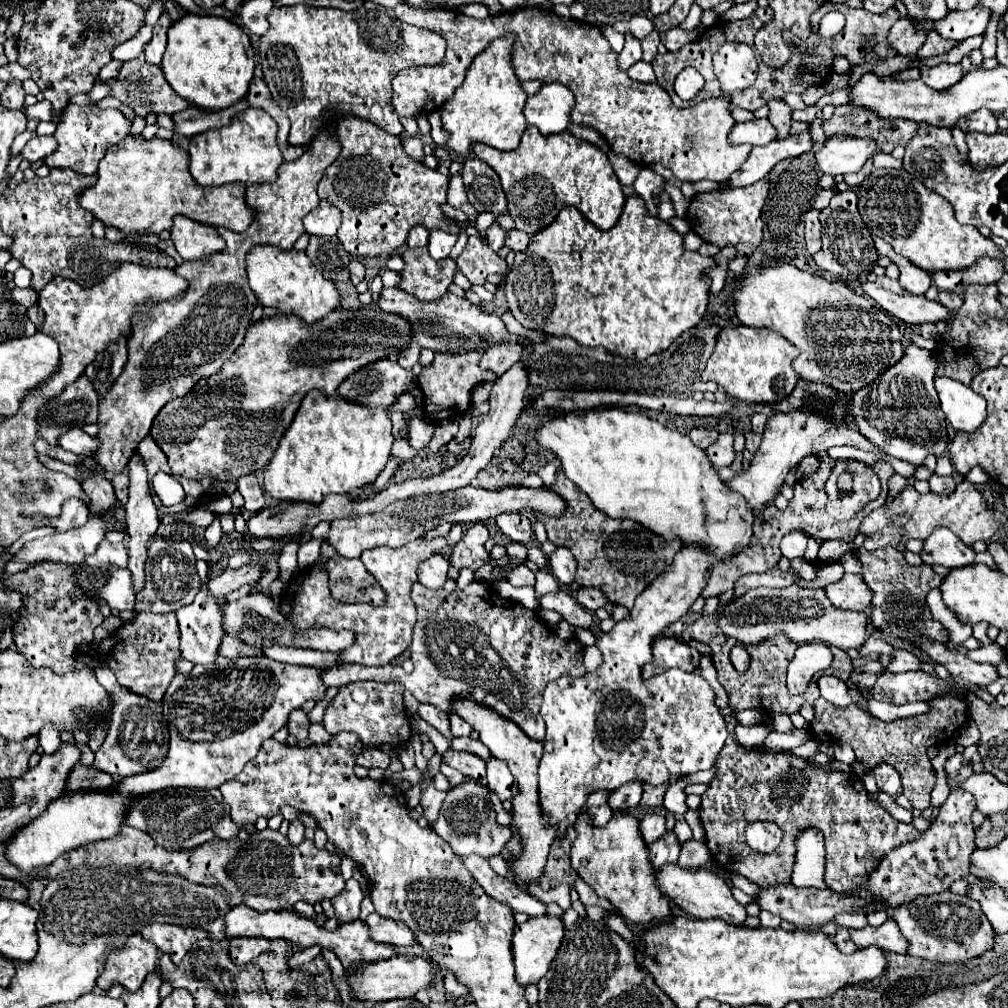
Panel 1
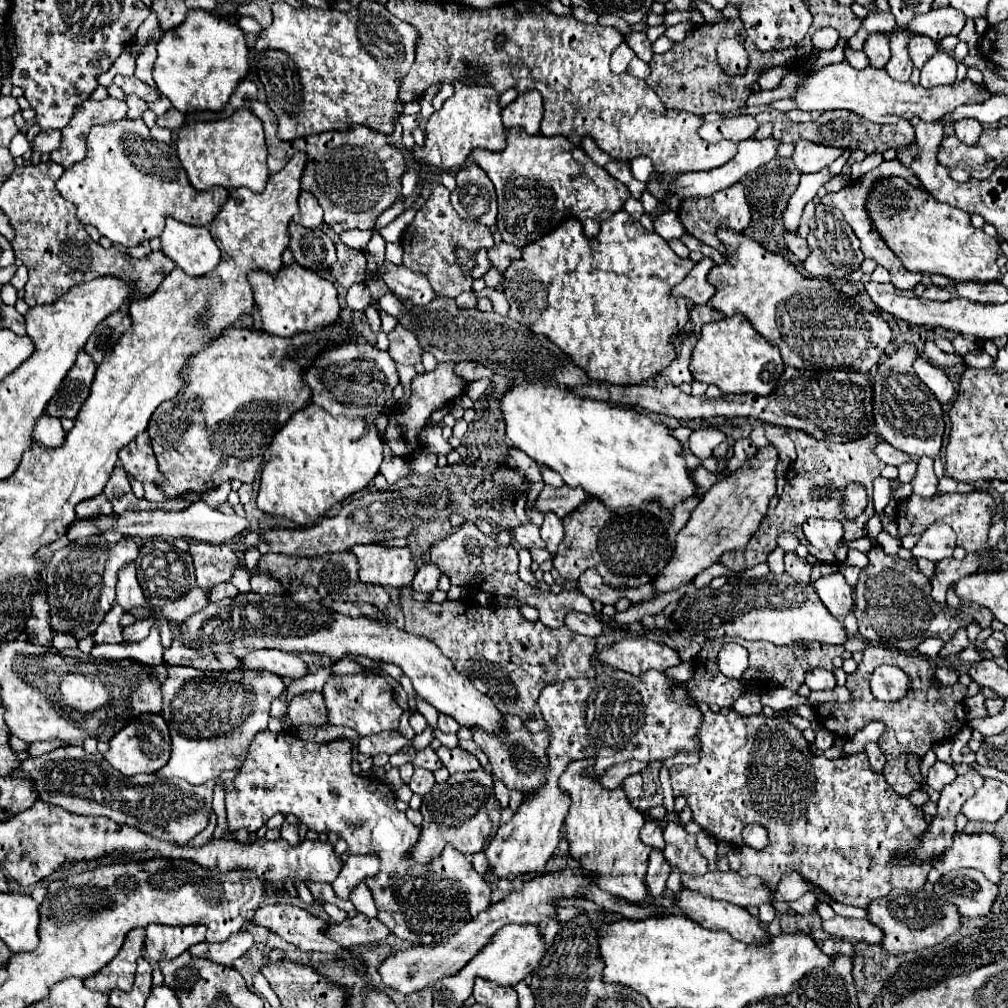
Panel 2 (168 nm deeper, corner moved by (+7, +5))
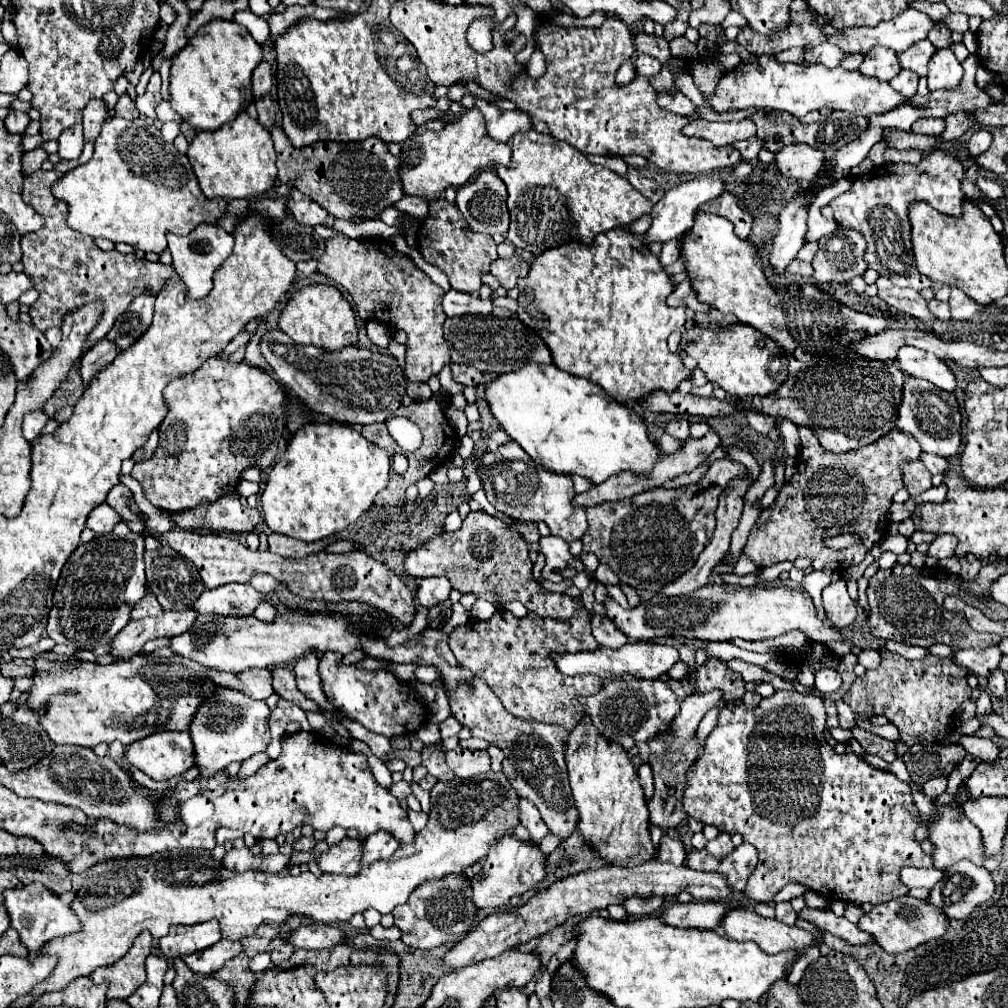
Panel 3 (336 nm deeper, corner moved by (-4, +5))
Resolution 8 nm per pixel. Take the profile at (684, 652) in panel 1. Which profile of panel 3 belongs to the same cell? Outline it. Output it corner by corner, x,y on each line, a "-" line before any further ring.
633,642
625,644
619,650
609,648
597,648
595,652
575,652
575,654
553,654
553,662
557,670
565,676
577,676
577,674
595,674
599,678
615,678
621,674
631,674
635,678
657,678
665,674
675,662
679,660
679,652
673,646
663,646
655,642

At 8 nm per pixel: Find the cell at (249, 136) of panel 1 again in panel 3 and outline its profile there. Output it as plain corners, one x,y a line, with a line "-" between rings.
247,112
239,114
233,122
221,126
221,130
197,134
189,144
187,158
193,166
205,198
257,196
273,188
273,180
277,178
271,134
257,120
249,118

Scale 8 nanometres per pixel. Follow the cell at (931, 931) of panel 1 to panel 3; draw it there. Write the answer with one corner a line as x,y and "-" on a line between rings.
901,896
901,898
895,898
893,902
873,906
873,910
863,914
861,920
857,922
857,928
871,934
873,940
889,954
901,954
933,938
941,938
945,932
945,926
947,926
947,920
941,918
941,914
933,910
933,906
929,906
925,900
917,900
911,896

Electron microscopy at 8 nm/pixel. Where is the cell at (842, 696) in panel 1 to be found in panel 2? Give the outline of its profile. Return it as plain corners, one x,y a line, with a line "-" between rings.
814,668
814,670
806,672
806,686
810,690
834,690
836,678
832,672
828,672
824,668

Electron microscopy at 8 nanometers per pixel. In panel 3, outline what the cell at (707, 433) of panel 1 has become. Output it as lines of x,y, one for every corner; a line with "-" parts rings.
675,416
673,420
667,422
665,434
673,436
677,440
685,440
685,438
689,438
689,422
685,418
681,418
681,416

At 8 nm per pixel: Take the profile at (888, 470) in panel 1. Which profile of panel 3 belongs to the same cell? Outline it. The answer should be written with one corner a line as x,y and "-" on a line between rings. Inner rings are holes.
799,426
799,436
801,450
797,454
797,472
793,480
781,488
775,504
761,514
755,530
749,532
745,554
761,568
785,560
793,562
799,556
809,558
815,570
843,572
849,566
861,564
871,546
887,534
887,510
893,494
901,488
899,464
917,460
921,456
921,446
911,434
899,428
893,428
861,450
843,454
825,450
807,426
-
837,534
857,534
861,542
843,550
831,550
823,544
825,538

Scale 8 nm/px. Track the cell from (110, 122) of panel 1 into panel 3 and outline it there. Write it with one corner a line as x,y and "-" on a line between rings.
93,100
85,106
83,110
83,130
85,130
85,140
95,140
97,134
101,132
101,126
105,122
105,102
103,100

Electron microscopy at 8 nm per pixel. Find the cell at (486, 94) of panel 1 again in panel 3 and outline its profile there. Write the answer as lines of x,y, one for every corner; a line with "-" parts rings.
477,108
467,110
459,120
453,120
441,132
419,130
401,144
399,152
399,176
403,194
421,196
427,202
441,198
443,190
465,186
473,176
487,168
507,166
511,160
511,148
487,138
485,122

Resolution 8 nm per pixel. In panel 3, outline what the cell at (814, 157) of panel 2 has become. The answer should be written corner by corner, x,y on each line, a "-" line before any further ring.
783,146
775,154
773,164
787,178
809,180
819,174
823,160
825,160
825,154
811,146

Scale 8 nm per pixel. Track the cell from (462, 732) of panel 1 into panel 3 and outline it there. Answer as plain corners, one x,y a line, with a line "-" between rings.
449,716
447,720
443,720
441,724
439,724
439,732
441,732
441,738
445,740
445,738
449,738
449,736
457,736
457,732
461,730
463,726
453,718
453,716

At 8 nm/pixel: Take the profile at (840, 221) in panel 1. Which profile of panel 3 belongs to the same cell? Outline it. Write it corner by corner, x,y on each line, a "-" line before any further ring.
837,230
825,236
819,244
819,250
813,258
813,280
815,282
849,282
855,276
861,276
867,270
867,262
863,260
865,254
865,240
855,230

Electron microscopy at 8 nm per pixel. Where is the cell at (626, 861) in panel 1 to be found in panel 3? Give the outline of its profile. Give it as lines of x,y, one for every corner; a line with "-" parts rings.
583,716
569,732
569,740
565,744
565,762
575,806
581,814
577,828
585,840
589,840
593,850
607,862
619,866
633,866
653,860
655,848
649,838
647,802
637,778
637,770
623,746
609,742
593,726
591,718

